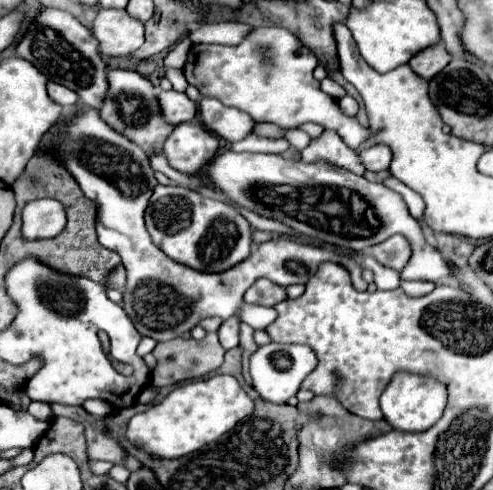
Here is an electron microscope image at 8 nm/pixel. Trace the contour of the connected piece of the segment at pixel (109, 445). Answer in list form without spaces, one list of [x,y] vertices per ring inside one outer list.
[[[51,404],[55,416],[65,416],[77,420],[85,426],[87,436],[87,452],[91,460],[109,460],[113,464],[124,464],[130,471],[138,470],[141,463],[133,456],[127,454],[117,440],[111,440],[107,432],[105,418],[89,414],[83,406],[65,406],[65,404]]]

